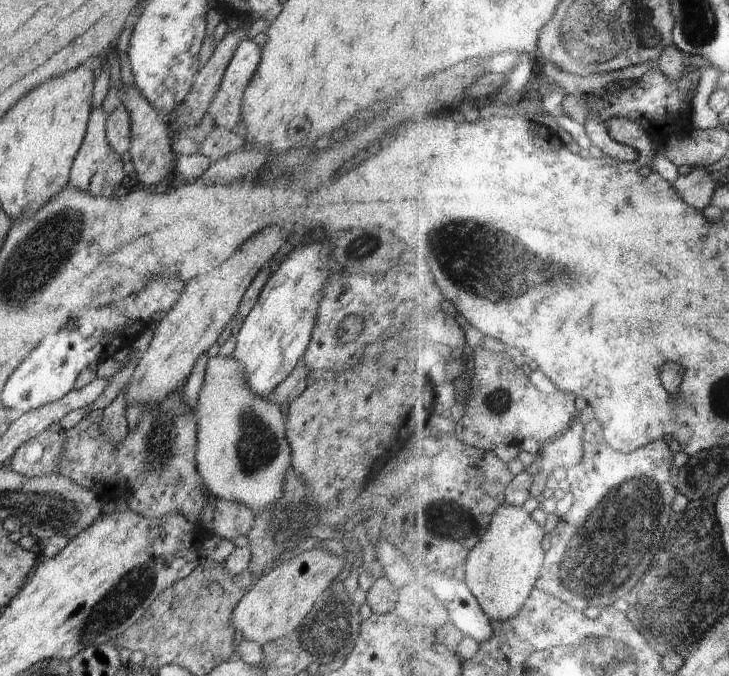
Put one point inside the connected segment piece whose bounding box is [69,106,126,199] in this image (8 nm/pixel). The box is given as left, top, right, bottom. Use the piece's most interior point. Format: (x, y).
(97, 170)

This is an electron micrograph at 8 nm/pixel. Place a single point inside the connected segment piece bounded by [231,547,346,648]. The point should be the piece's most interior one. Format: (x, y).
(280, 600)

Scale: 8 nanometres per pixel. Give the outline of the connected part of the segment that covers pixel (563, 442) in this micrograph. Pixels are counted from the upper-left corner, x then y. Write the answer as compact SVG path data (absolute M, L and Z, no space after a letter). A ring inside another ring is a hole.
M578 418L571 432L544 447L543 453L540 455L541 469L534 476L532 498L536 499L538 496L542 496L542 492L548 488L548 482L556 470L560 470L560 468L569 470L581 464L585 456L586 430L587 426Z

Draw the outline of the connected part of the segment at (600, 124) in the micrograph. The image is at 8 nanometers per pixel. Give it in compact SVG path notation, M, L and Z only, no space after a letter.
M688 67L685 76L680 81L668 79L660 70L654 70L651 78L642 82L640 79L621 85L610 84L606 87L606 98L602 98L603 91L588 94L586 100L595 113L595 118L587 123L587 132L594 140L596 146L600 146L608 156L616 158L620 162L633 163L638 159L638 153L629 145L616 141L610 133L609 121L615 117L625 117L637 123L652 136L652 140L658 145L657 153L664 153L668 140L688 137L695 129L691 125L691 100L696 95L703 70Z

